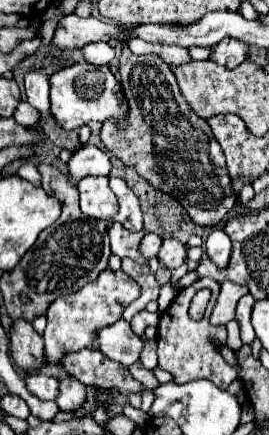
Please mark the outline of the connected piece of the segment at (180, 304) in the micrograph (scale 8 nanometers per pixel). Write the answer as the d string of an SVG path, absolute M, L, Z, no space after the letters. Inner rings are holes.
M199 279L197 283L193 283L191 287L187 289L181 289L177 293L177 297L173 299L173 303L169 305L169 309L165 309L161 313L161 319L159 319L159 325L157 325L157 353L159 353L159 367L169 371L173 377L175 377L175 383L187 383L187 381L197 381L197 379L209 379L213 381L217 387L221 389L227 389L231 381L237 379L237 371L225 363L225 359L221 357L221 353L213 347L213 343L209 341L209 337L217 337L221 343L225 343L227 339L227 329L221 325L221 327L213 327L209 323L209 315L211 315L211 309L215 307L215 301L217 301L217 295L219 295L219 283L213 281L213 279ZM203 287L209 287L211 289L211 301L207 305L207 311L203 315L201 321L191 321L189 315L187 315L187 309L189 309L189 303L193 299L193 295L203 289Z

